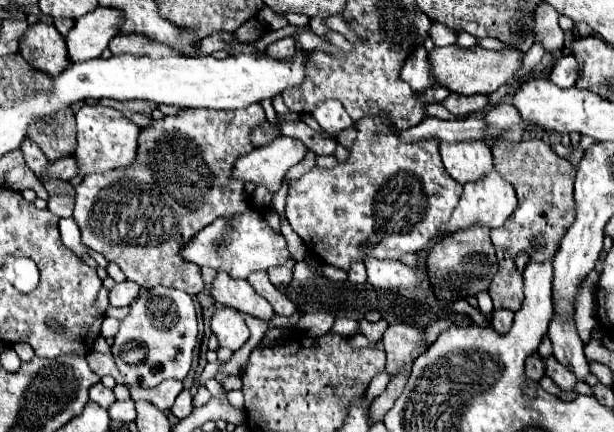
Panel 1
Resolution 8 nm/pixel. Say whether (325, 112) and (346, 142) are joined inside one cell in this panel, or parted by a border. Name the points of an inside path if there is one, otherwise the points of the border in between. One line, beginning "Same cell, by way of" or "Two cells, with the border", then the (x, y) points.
Two cells, with the border (335, 136), (338, 135), (340, 131), (343, 131), (344, 129), (347, 129), (348, 127), (355, 125)

